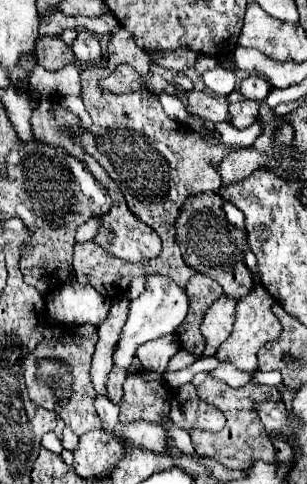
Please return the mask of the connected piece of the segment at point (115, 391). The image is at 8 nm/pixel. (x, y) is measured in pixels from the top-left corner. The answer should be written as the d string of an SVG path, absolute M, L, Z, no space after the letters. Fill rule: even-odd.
M116 365L112 367L110 375L108 375L108 383L106 383L106 391L108 391L108 399L114 401L116 405L122 401L122 385L126 379L126 371L118 369Z

